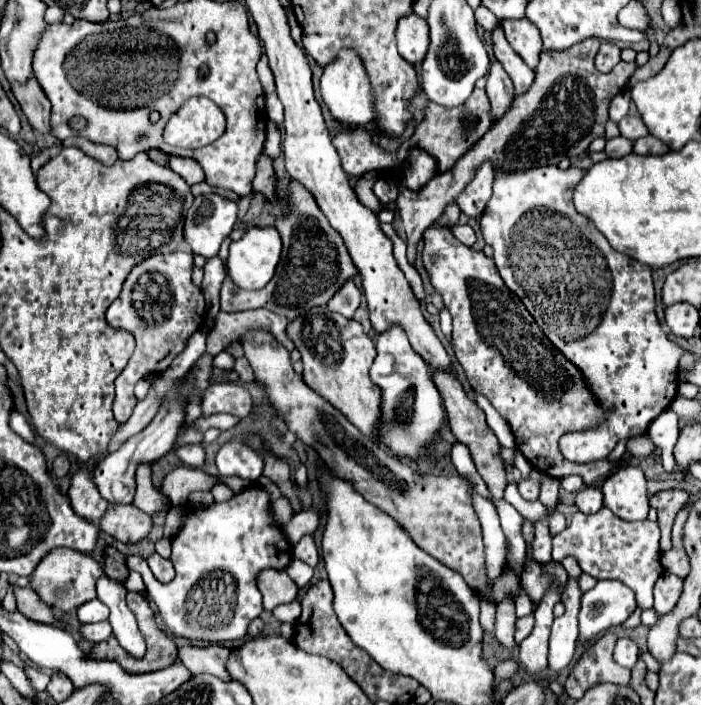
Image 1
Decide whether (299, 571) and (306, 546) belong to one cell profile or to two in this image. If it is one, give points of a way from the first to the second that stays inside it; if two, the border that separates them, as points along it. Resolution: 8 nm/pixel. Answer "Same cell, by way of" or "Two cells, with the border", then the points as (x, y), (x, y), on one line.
Two cells, with the border (294, 559), (302, 560), (303, 562), (305, 562), (305, 564), (308, 564), (309, 566), (312, 566), (314, 568)

